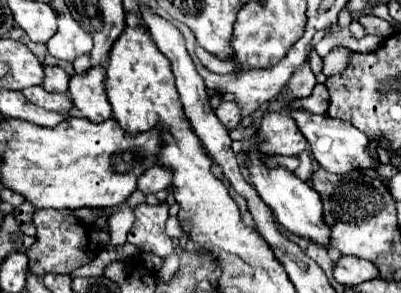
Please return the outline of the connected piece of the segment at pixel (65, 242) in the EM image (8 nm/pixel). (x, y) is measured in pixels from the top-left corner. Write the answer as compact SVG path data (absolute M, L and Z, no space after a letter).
M42 209L34 213L36 243L26 251L30 259L30 271L38 277L46 273L72 273L74 269L90 263L100 249L108 245L106 233L106 213L96 213L94 209L76 211L54 211Z

